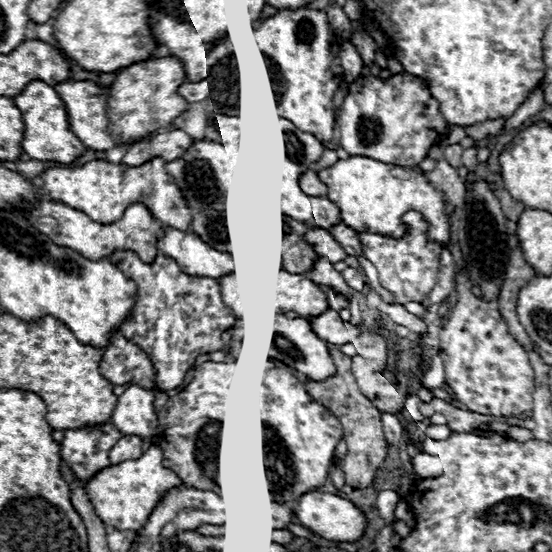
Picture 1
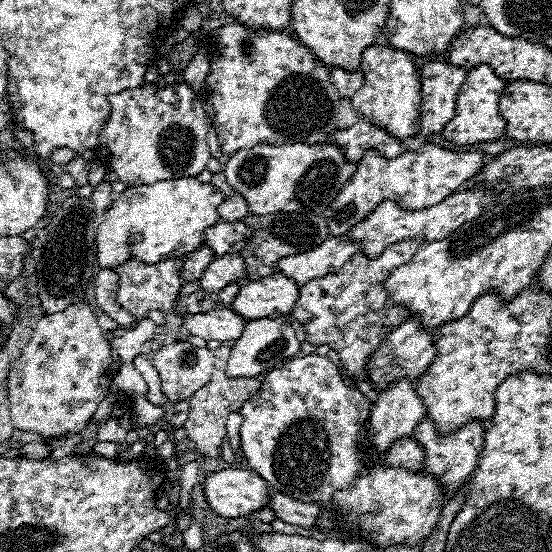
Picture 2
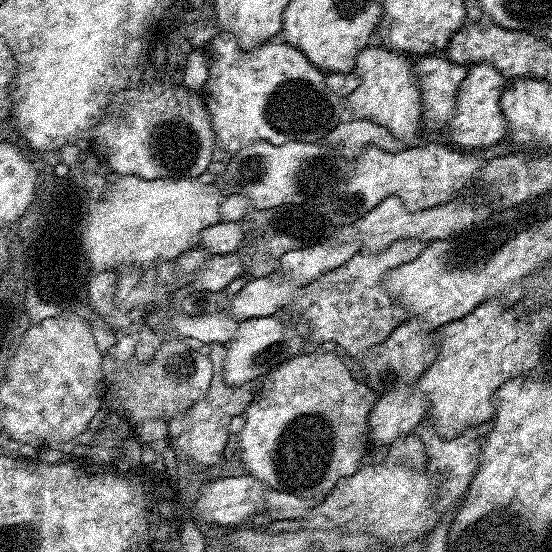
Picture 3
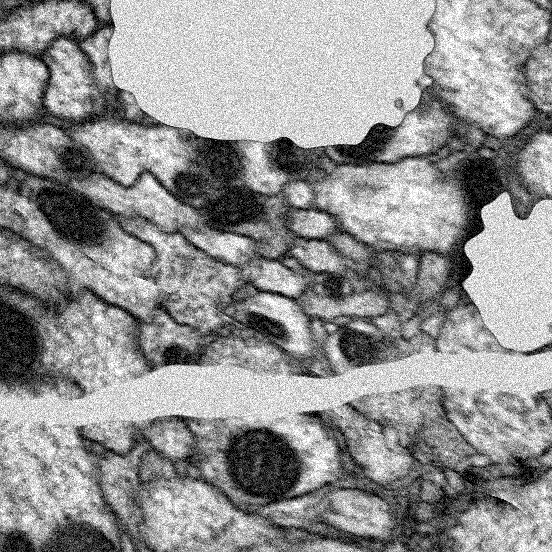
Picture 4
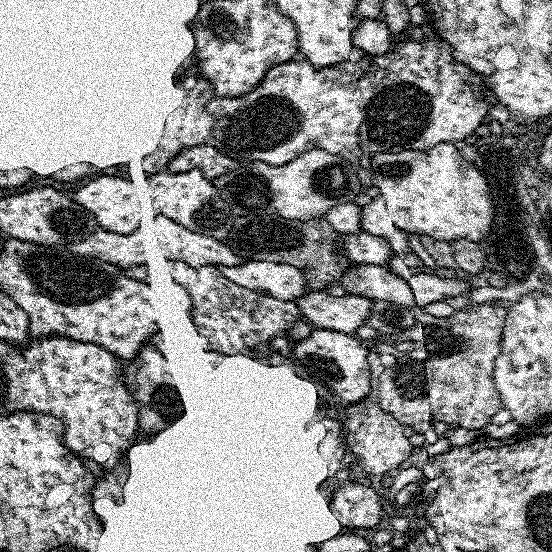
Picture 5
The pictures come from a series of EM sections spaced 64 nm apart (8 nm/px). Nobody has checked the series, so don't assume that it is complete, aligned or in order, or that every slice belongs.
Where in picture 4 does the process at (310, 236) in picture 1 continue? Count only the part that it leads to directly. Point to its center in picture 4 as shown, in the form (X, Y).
(311, 225)

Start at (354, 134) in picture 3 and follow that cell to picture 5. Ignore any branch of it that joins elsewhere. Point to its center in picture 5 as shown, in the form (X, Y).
(214, 164)

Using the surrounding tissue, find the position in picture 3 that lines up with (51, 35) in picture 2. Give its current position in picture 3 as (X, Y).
(54, 34)

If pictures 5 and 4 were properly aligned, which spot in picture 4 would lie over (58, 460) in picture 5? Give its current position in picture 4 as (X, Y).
(78, 451)

